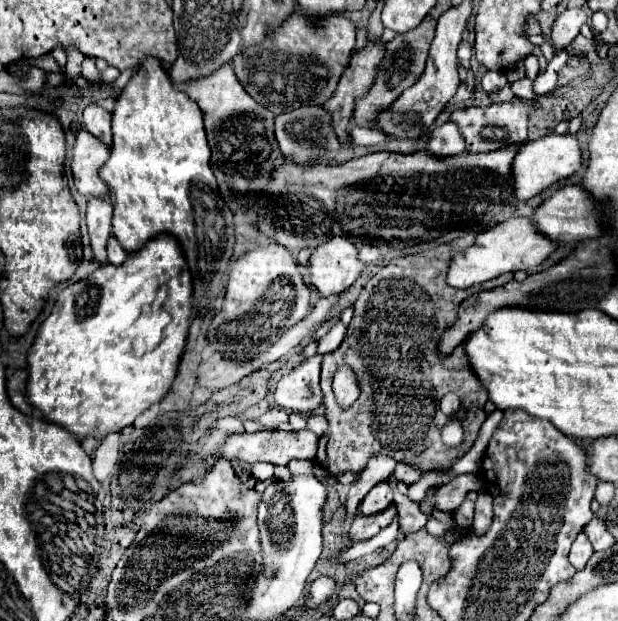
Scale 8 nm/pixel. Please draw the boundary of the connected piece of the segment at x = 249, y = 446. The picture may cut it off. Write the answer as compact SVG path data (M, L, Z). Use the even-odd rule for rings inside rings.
M260 430L254 434L232 434L224 446L216 450L216 454L224 460L238 458L244 462L268 462L274 466L286 466L292 458L312 458L316 456L318 448L318 436L310 430L300 432L280 432L280 430Z

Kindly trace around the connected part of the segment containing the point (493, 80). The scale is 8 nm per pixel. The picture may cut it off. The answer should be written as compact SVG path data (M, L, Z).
M488 70L484 76L482 76L482 88L486 90L486 92L496 92L496 90L500 90L500 88L504 88L506 86L506 74L504 72L492 72L492 70Z

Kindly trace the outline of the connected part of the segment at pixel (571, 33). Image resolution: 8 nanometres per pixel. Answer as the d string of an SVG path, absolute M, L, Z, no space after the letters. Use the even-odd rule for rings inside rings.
M572 8L562 12L554 24L552 24L552 32L550 32L550 40L556 52L566 50L568 44L580 34L580 26L588 22L588 14L582 8Z

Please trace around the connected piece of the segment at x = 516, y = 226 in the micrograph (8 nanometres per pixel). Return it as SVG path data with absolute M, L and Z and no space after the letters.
M508 218L506 222L500 222L482 234L476 236L474 244L462 252L458 252L452 262L446 276L446 282L452 288L470 288L474 284L492 280L504 272L514 270L528 270L540 266L550 254L556 250L556 244L548 240L546 236L538 234L536 228L532 228L532 220L528 218Z

